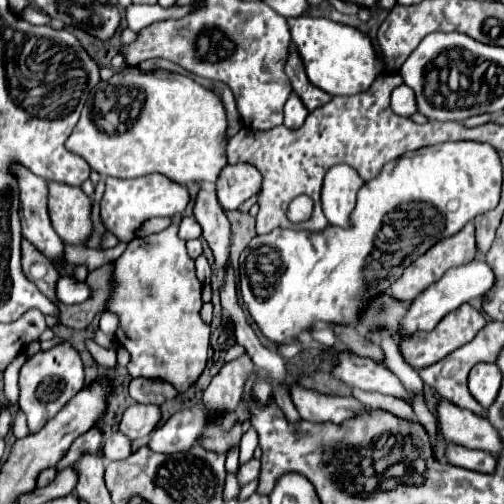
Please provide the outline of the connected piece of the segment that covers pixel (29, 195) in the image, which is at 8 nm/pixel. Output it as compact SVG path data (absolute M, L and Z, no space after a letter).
M15 166L13 172L17 174L21 184L19 218L23 226L23 238L29 240L39 252L43 252L53 264L57 264L57 268L63 268L65 250L63 250L63 242L59 240L49 220L47 182L21 166Z

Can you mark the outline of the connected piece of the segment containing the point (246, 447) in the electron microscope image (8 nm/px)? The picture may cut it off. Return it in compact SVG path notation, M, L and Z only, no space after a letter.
M249 428L249 430L243 434L239 448L241 448L241 464L243 464L243 462L247 462L247 460L253 456L253 452L255 452L255 448L257 448L257 432L255 432L253 428Z

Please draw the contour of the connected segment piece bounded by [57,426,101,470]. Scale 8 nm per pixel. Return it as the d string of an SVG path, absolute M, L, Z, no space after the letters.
M93 426L89 432L85 432L81 438L77 438L71 444L71 448L67 450L67 454L57 464L57 470L73 466L75 460L79 460L83 454L95 454L99 450L99 446L101 446L101 432L99 432L99 428Z

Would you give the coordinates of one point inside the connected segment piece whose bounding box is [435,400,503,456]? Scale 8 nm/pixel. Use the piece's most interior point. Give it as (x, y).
(456, 425)

